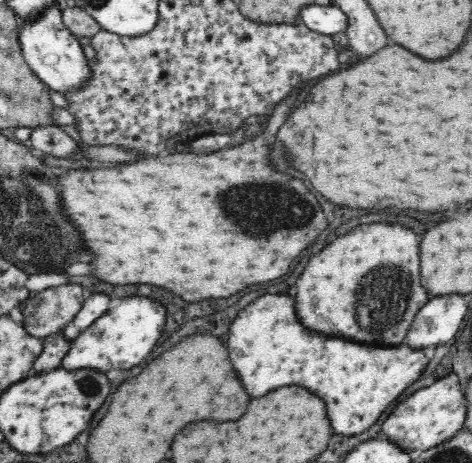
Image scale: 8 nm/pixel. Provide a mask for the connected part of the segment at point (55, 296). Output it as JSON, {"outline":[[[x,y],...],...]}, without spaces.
{"outline":[[[61,285],[36,292],[22,304],[23,324],[33,337],[63,329],[83,305],[81,285]]]}

